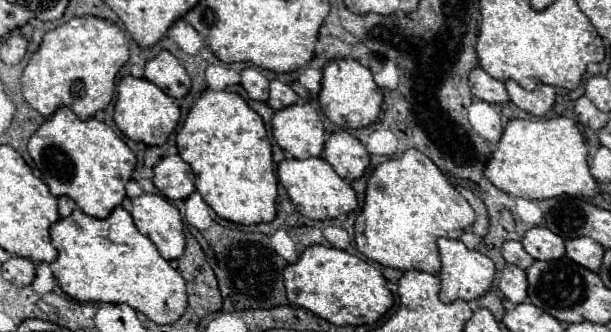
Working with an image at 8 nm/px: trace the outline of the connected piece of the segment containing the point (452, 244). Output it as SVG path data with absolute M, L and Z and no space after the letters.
M438 239L438 249L440 249L440 259L442 259L442 271L440 271L440 281L442 281L442 289L440 289L440 299L444 303L452 303L458 299L464 301L472 301L482 297L494 279L494 263L490 257L486 257L484 253L476 251L476 249L468 249L460 239Z

